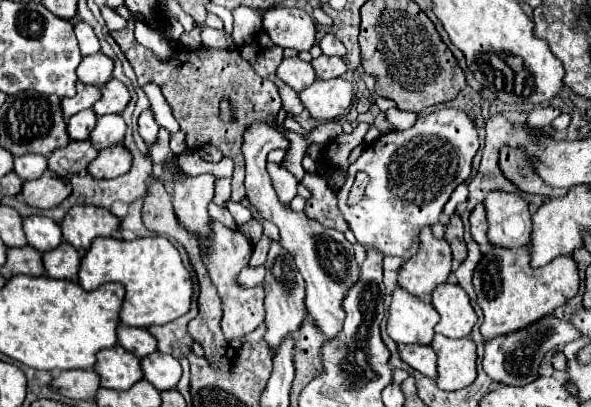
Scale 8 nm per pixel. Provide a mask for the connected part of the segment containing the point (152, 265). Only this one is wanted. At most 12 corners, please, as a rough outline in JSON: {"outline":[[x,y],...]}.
{"outline":[[165,237],[93,239],[77,283],[125,285],[119,319],[173,321],[193,283]]}

